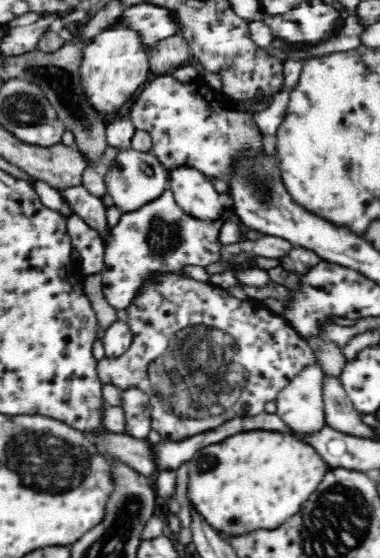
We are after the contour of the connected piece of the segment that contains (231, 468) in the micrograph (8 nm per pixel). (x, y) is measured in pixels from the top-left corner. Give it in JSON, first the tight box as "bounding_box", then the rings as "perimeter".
{"bounding_box":[187,431,328,535],"perimeter":[[[246,431],[234,437],[226,437],[220,443],[200,449],[187,466],[190,480],[187,485],[188,499],[206,518],[206,522],[222,535],[243,534],[255,529],[276,529],[278,525],[286,523],[302,509],[302,503],[310,497],[310,493],[314,493],[328,471],[328,465],[310,445],[298,441],[292,435],[274,431]]]}

